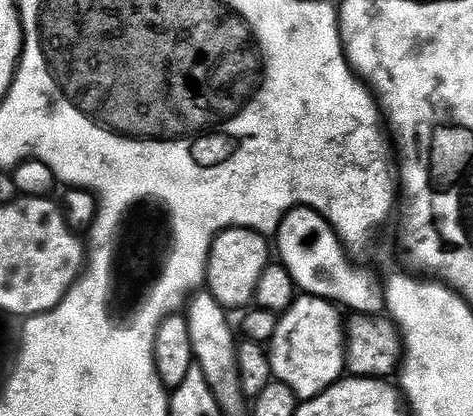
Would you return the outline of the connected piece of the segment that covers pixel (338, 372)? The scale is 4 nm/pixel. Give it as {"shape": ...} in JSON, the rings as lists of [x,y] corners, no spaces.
{"shape":[[[302,294],[293,300],[293,304],[277,320],[275,337],[267,344],[269,364],[273,370],[274,380],[287,385],[287,389],[291,389],[297,394],[298,400],[314,399],[346,374],[345,333],[343,315],[341,319],[340,313],[342,314],[328,299]]]}

